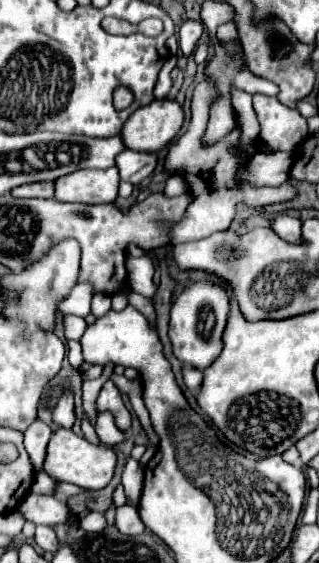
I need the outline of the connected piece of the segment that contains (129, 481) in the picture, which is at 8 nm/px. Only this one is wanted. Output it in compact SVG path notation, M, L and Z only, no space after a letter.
M128 458L124 472L122 472L122 484L124 484L128 504L138 506L138 500L140 500L140 494L142 494L142 468L140 468L138 460Z

